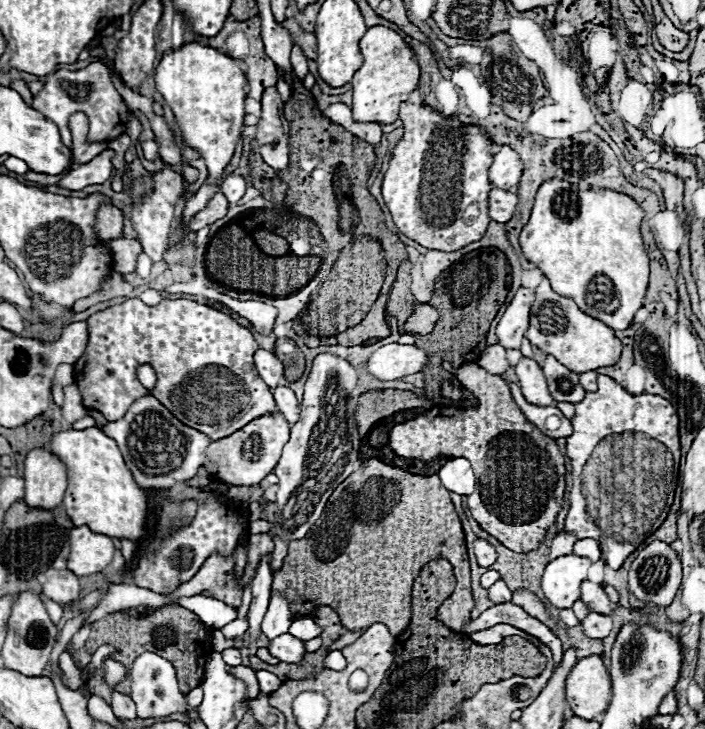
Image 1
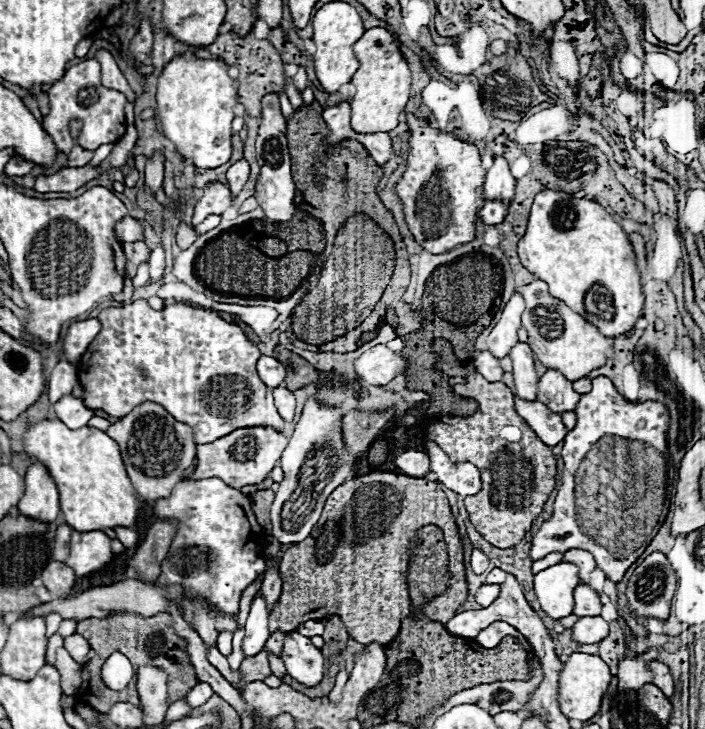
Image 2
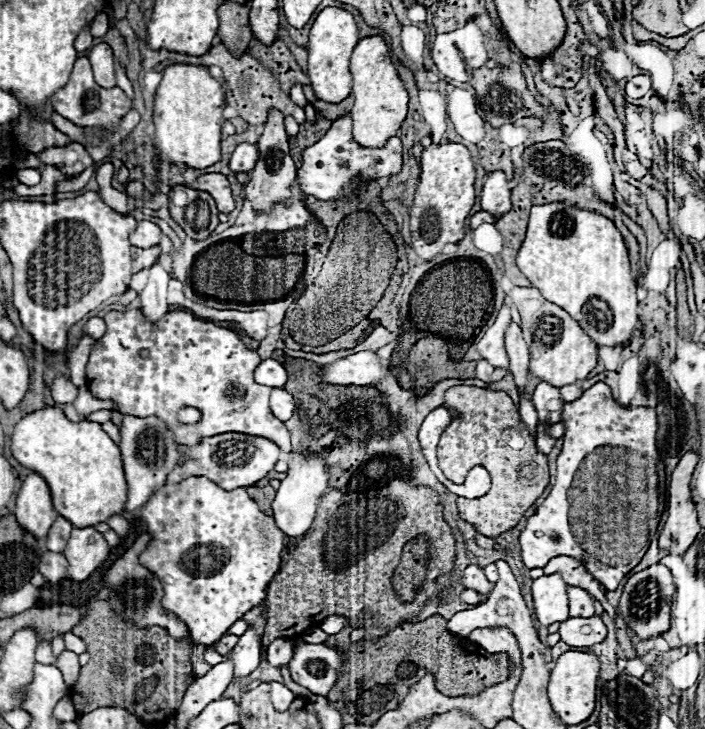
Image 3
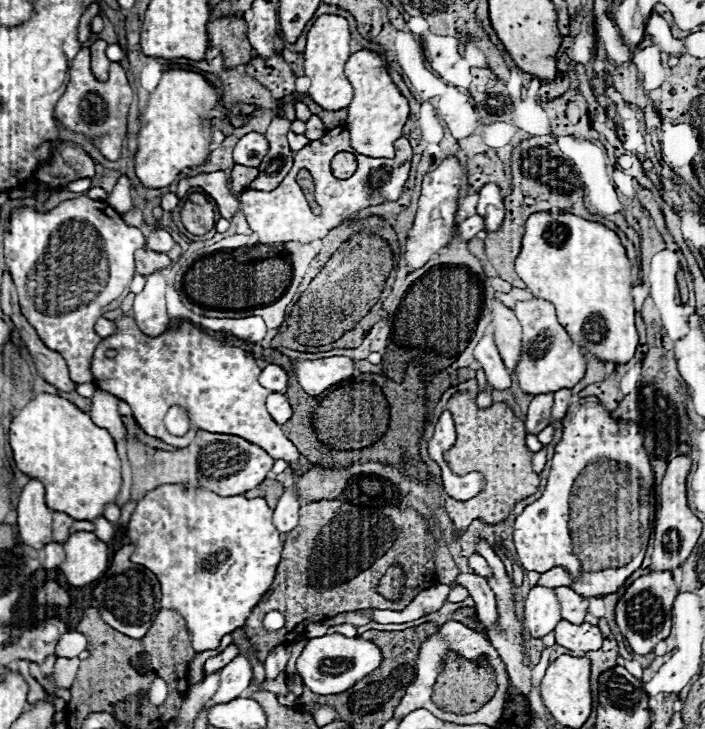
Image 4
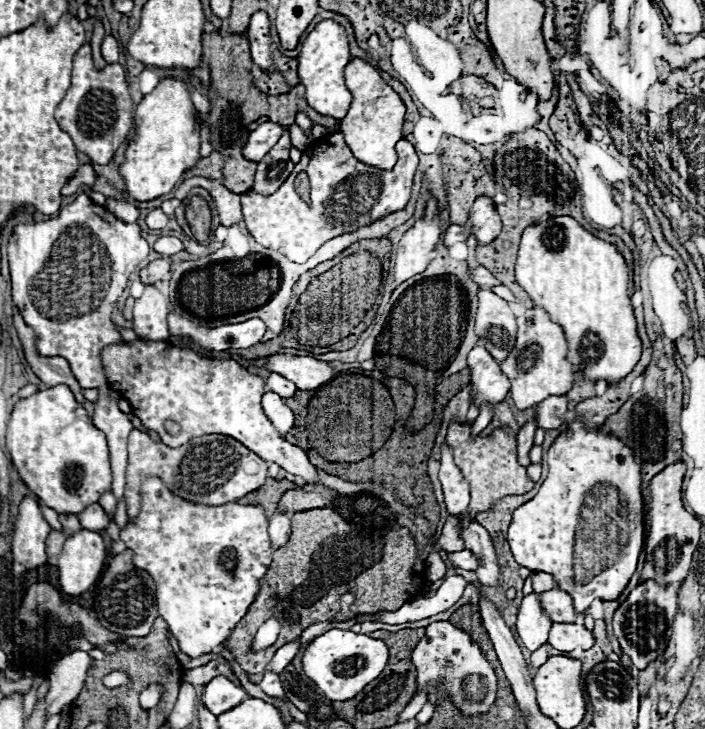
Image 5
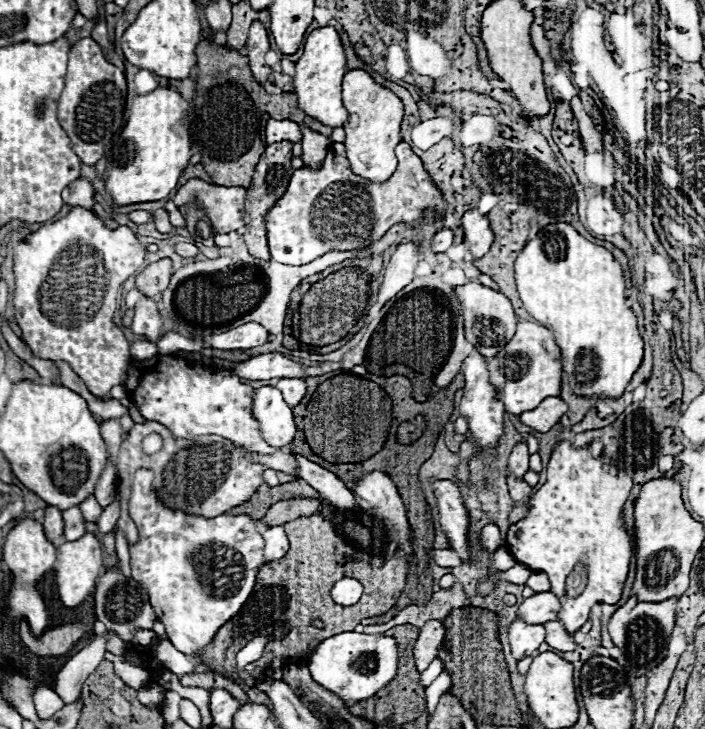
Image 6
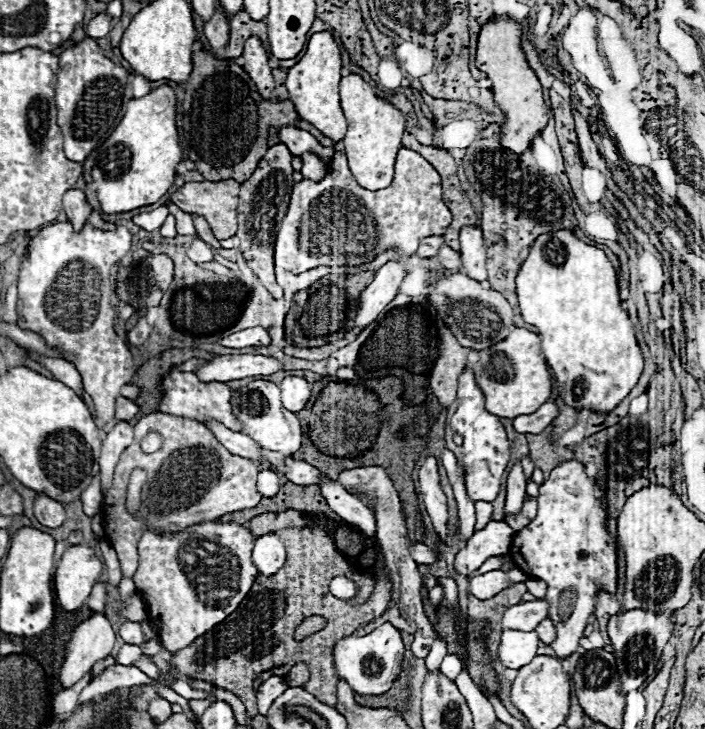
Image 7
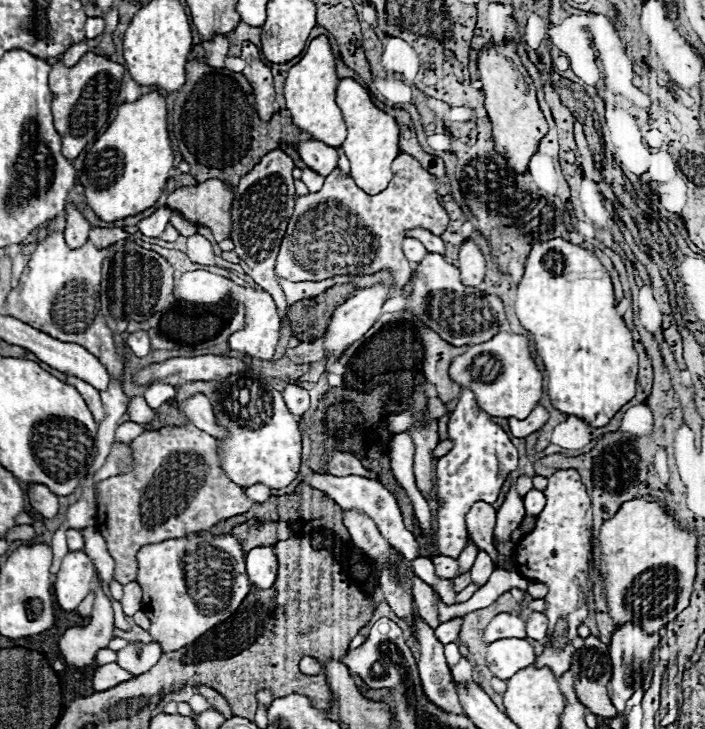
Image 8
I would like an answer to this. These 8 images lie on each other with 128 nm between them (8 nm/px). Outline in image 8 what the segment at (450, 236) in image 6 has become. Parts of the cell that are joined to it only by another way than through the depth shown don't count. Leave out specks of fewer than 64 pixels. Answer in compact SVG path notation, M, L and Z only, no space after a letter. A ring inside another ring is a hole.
M406 238L402 242L402 248L404 248L404 254L406 254L406 258L410 262L420 262L428 254L428 250L424 248L424 244L420 240L416 240L416 238Z

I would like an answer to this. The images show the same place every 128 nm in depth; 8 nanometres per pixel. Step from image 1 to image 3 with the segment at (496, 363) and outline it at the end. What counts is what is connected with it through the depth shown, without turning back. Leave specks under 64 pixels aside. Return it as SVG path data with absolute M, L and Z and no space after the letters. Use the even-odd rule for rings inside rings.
M478 360L478 366L476 366L476 378L484 380L486 384L492 382L492 372L494 372L494 366L488 362L488 360Z

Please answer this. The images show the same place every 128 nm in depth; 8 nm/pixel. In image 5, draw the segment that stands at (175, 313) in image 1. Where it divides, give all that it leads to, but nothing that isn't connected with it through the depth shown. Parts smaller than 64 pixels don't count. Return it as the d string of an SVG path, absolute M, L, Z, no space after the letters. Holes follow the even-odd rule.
M142 338L110 344L102 348L100 358L110 390L116 390L128 400L140 422L148 430L154 430L166 446L176 448L204 434L224 434L246 444L246 448L264 460L276 462L286 472L304 478L304 482L320 484L316 468L308 462L306 452L282 438L266 418L262 410L262 396L266 392L264 380L258 374L250 374L248 368L240 366L236 360L204 358L190 348ZM168 418L180 424L178 436L170 436L164 430L164 420Z

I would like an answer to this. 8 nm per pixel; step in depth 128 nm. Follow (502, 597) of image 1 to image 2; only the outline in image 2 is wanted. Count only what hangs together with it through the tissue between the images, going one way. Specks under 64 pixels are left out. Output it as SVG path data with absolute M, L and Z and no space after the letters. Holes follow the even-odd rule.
M484 584L484 586L480 586L480 590L478 590L478 594L476 594L476 602L486 608L486 606L490 606L498 596L500 596L500 586L498 586L498 584Z

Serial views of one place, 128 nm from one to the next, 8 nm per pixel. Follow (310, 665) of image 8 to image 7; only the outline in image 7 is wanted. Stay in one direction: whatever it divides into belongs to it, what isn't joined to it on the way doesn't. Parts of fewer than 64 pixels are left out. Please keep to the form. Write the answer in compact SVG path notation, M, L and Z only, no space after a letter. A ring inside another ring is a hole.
M303 662L293 666L285 677L285 680L290 687L303 686L309 679L309 666Z

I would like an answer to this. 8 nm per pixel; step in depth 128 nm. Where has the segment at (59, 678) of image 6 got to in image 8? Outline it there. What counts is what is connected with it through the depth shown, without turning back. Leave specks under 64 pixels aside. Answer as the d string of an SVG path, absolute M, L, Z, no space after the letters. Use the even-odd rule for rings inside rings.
M98 576L94 578L94 610L90 614L88 626L72 628L74 634L64 634L60 638L60 652L62 658L70 668L84 670L90 666L96 658L96 652L100 648L106 648L108 642L114 638L114 612L110 600L104 596Z

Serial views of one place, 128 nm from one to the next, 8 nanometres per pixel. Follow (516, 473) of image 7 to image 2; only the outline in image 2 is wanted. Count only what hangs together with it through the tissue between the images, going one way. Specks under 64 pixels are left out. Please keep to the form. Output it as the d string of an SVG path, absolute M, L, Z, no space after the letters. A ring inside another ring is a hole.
M550 368L540 378L538 400L544 402L546 406L550 406L554 412L562 414L562 412L568 412L568 410L576 408L576 404L580 400L580 394L572 390L572 382L568 378L564 378L562 372Z

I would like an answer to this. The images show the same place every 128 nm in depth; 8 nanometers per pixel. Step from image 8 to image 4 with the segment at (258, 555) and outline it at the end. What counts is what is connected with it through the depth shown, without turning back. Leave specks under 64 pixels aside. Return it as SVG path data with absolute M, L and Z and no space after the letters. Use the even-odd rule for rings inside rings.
M294 486L286 488L274 508L274 524L276 524L278 532L282 532L282 534L292 532L298 526L300 506L302 506L302 500L296 494L296 488Z

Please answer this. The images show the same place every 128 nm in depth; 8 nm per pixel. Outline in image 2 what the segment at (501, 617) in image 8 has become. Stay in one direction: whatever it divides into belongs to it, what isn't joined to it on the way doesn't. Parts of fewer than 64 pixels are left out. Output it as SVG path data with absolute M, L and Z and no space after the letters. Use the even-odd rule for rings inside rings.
M578 584L574 590L574 614L578 616L600 616L600 596L596 590L592 590L588 584Z

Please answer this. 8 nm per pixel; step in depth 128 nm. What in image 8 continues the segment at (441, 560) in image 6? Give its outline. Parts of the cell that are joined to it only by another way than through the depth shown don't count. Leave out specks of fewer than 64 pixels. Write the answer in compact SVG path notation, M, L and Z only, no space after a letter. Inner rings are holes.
M308 472L304 476L304 482L310 484L312 488L318 488L318 490L326 492L342 508L358 508L360 512L366 512L378 524L380 534L390 542L390 546L398 548L404 554L406 560L420 558L420 544L414 538L414 534L404 528L404 522L402 522L396 498L378 480L366 480L362 476L344 476L344 478L338 478L338 476L330 476L330 474Z

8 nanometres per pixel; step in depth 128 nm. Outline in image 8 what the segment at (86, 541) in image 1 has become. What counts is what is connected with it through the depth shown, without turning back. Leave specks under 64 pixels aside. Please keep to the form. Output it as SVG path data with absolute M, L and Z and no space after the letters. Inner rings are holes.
M68 552L56 574L54 594L62 610L76 610L78 604L88 596L90 582L96 574L92 560L82 552Z

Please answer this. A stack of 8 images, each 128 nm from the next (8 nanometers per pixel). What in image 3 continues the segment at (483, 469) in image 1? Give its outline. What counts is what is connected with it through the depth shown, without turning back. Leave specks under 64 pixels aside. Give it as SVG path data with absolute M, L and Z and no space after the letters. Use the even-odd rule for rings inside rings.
M454 386L446 392L446 404L452 406L454 410L460 412L460 418L454 418L450 422L450 426L442 432L440 436L440 468L444 470L444 474L450 478L450 480L462 480L466 478L466 472L474 466L474 464L482 464L490 476L492 476L492 488L480 496L480 498L474 498L474 500L456 500L458 504L458 512L460 512L460 518L470 522L476 532L480 532L482 536L488 536L488 538L496 538L500 536L502 532L508 532L512 528L516 528L516 524L520 522L522 514L544 494L548 482L550 482L550 472L548 472L548 458L546 454L542 454L538 448L536 448L536 442L534 438L530 436L526 424L522 422L520 414L518 414L518 406L512 402L512 398L502 392L502 390L492 390L492 388L478 388L478 386ZM508 428L514 428L516 432L520 432L524 436L524 448L520 450L514 450L510 448L504 440L502 440L502 432L508 430Z

